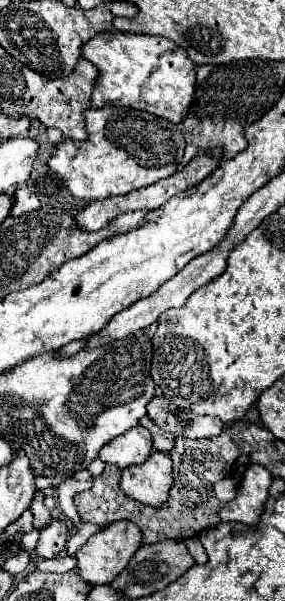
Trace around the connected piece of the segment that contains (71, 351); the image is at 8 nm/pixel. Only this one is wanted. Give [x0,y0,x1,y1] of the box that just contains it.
[57,338,87,357]

